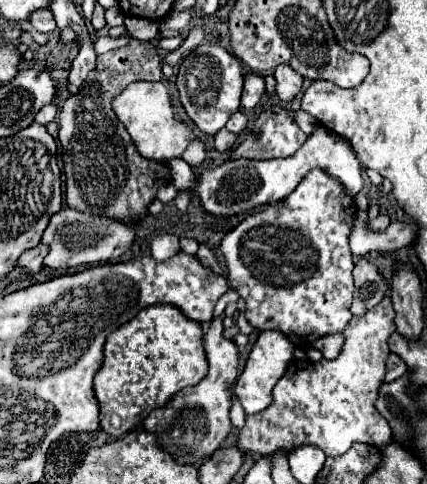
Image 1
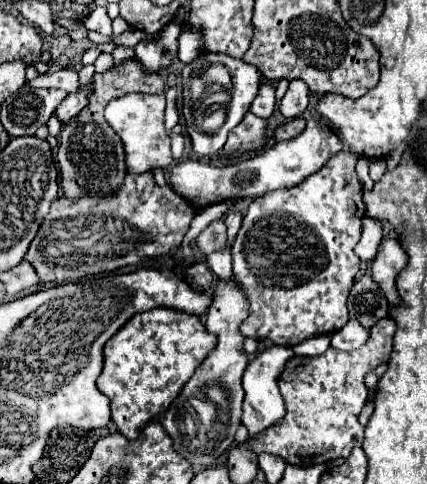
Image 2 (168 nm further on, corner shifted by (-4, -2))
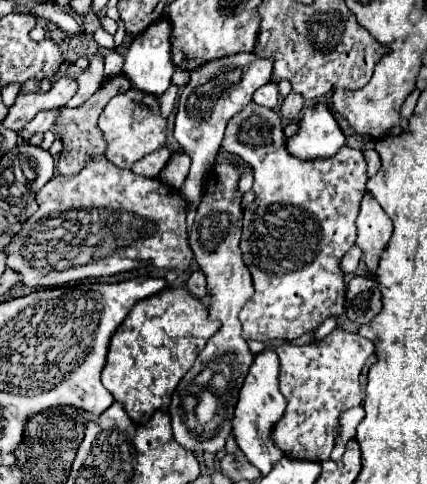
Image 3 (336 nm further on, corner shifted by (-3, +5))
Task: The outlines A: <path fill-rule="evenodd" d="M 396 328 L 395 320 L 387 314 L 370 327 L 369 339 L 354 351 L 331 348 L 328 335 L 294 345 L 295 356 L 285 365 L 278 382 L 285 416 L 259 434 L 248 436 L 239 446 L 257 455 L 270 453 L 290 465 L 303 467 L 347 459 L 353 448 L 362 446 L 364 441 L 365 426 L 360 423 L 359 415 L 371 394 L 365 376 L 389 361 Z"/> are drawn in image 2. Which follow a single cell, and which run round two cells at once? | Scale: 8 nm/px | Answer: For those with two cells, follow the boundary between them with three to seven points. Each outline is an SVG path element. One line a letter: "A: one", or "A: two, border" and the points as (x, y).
A: two, border (329, 345), (317, 356), (295, 356)

